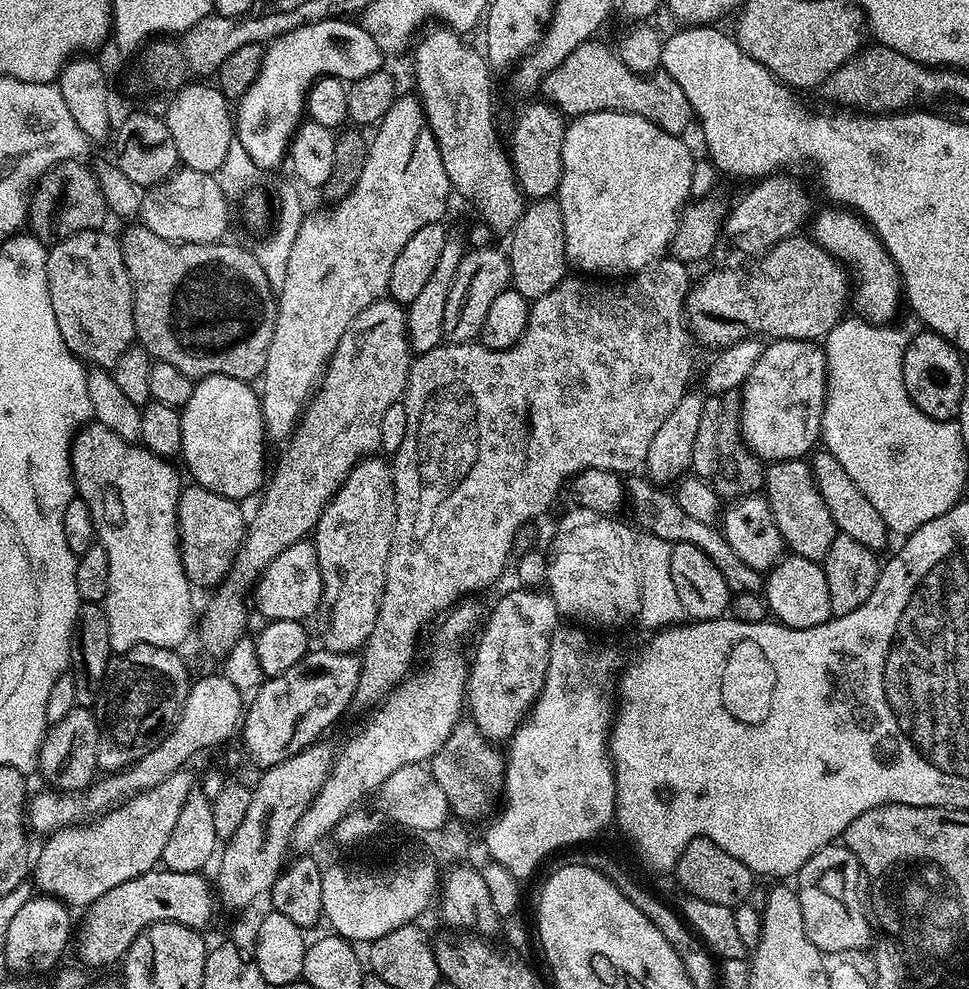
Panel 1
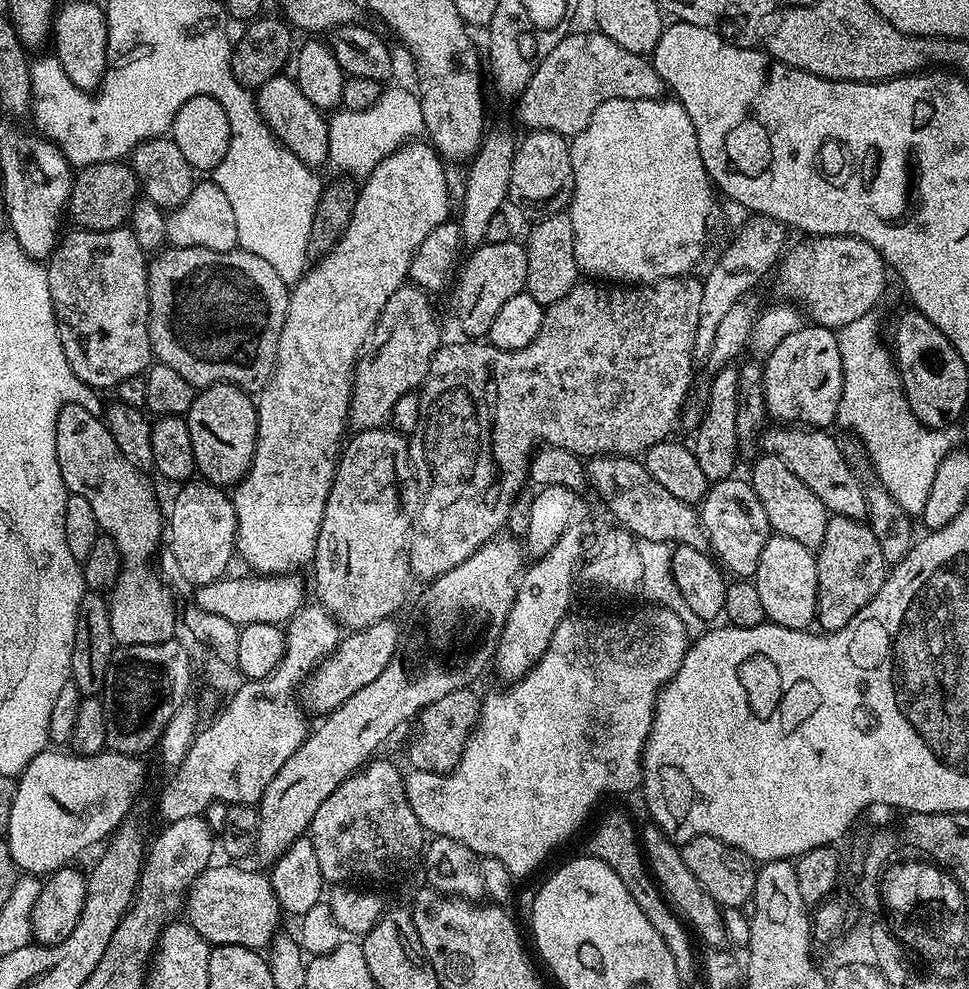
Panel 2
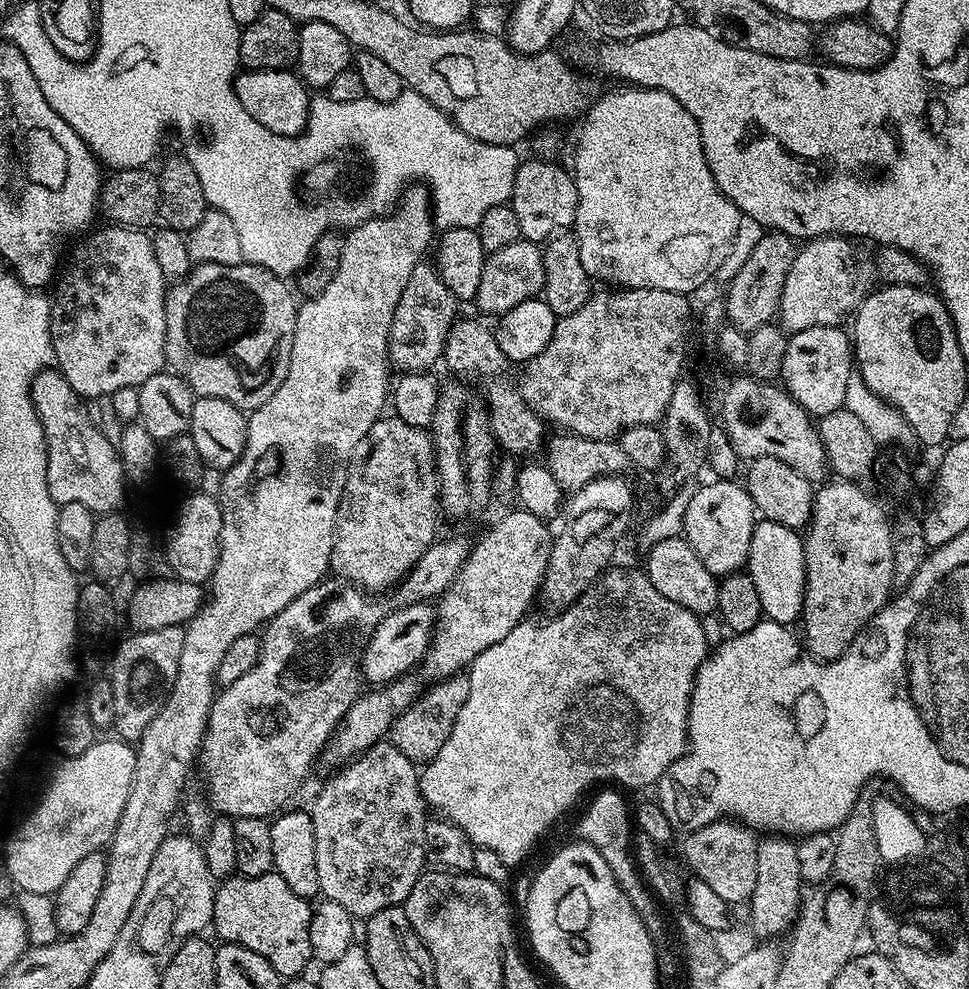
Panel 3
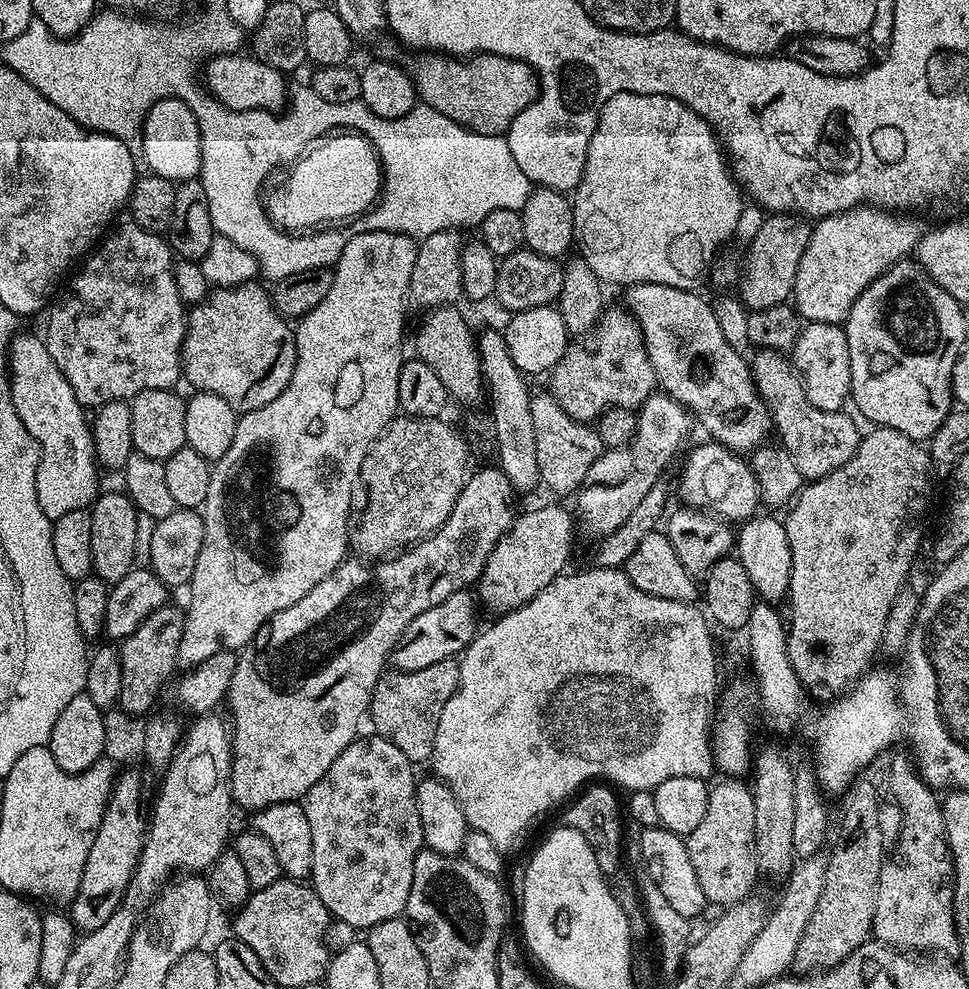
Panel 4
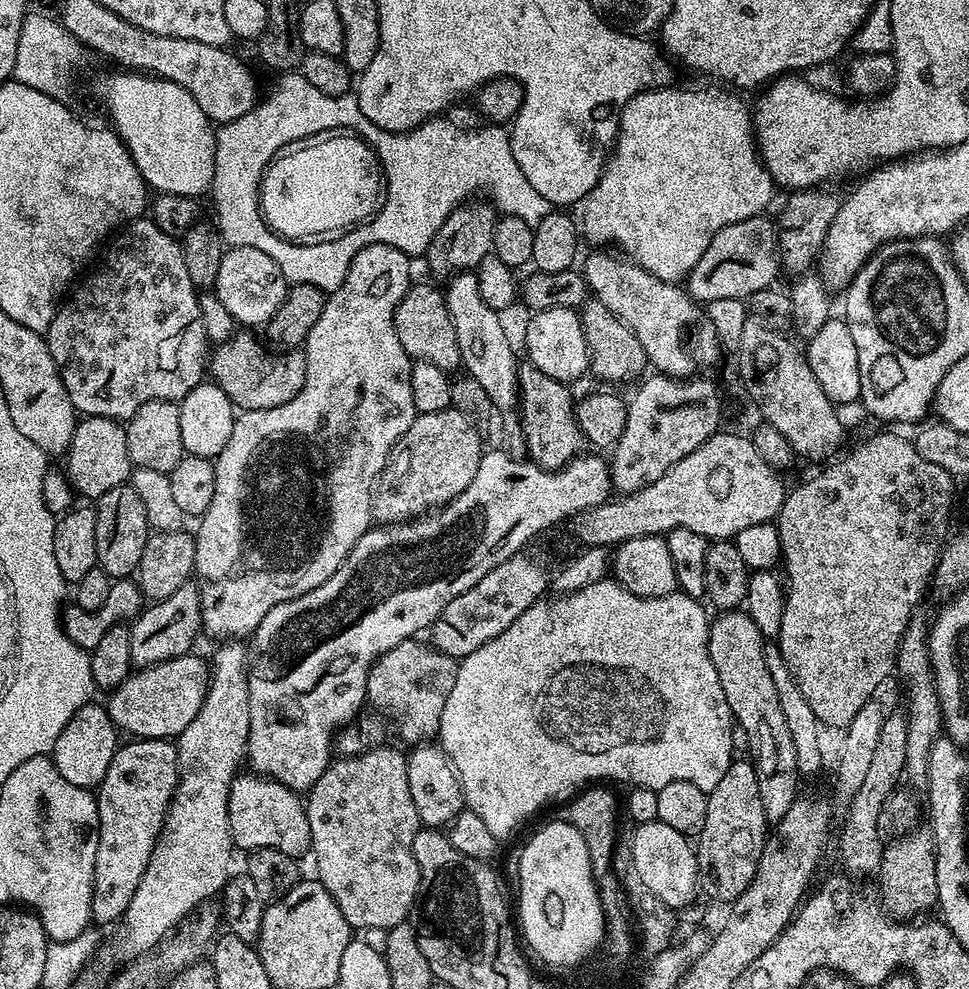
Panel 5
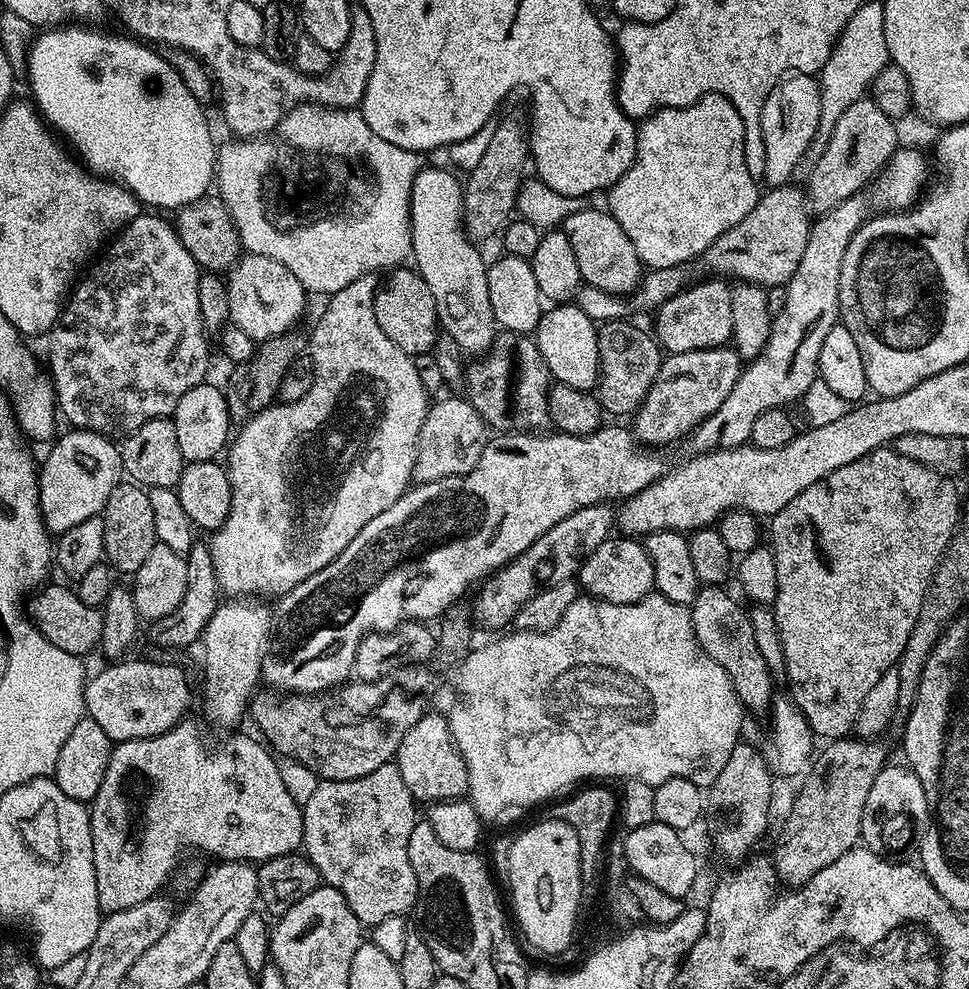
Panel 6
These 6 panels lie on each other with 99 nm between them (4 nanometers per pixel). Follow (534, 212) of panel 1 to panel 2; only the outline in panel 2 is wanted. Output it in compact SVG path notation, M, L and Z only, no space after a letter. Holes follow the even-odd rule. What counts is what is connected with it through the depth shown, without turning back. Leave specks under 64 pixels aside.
M567 211L545 215L528 232L524 244L526 250L526 282L528 295L545 306L566 298L570 290L581 279L580 267L574 258L574 226Z

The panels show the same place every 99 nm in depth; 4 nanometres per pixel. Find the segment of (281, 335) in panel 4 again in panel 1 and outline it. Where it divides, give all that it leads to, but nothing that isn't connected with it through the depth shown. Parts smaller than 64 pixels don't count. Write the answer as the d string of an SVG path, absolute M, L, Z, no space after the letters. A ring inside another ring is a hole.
M143 223L132 225L119 241L132 283L134 330L139 347L145 348L153 361L170 362L170 366L178 366L182 374L193 378L229 376L255 381L255 376L257 379L266 366L266 354L270 354L278 307L277 293L270 286L270 278L266 278L266 270L262 270L255 251L229 242L176 244L173 240L158 238Z

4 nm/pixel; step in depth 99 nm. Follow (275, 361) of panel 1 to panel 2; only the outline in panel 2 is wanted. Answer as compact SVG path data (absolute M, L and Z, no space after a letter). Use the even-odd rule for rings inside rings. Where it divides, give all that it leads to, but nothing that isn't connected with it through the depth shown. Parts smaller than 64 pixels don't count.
M416 138L411 142L404 144L401 148L395 148L390 155L382 158L378 166L359 185L356 193L356 205L350 218L350 226L346 226L346 232L342 238L333 244L330 251L319 257L305 271L304 275L296 281L294 287L288 293L288 309L286 310L286 322L278 342L278 358L276 359L276 369L272 372L272 377L268 383L260 389L258 393L258 403L256 404L256 449L252 464L248 468L248 473L240 479L239 484L231 489L232 505L236 515L236 552L249 564L253 573L261 576L282 576L295 573L296 568L311 565L314 558L314 550L318 542L318 530L322 526L322 514L326 510L326 498L330 494L332 479L336 473L336 461L338 453L342 448L342 439L344 428L349 427L348 422L348 404L352 401L352 370L356 366L356 358L363 348L365 340L372 332L372 327L376 325L378 314L386 302L390 302L390 294L394 290L405 287L408 280L408 271L410 262L414 258L414 250L422 246L422 241L426 239L426 234L434 230L434 226L442 226L444 220L449 219L448 212L448 176L444 173L446 167L445 161L439 152L432 147L431 143L423 139Z

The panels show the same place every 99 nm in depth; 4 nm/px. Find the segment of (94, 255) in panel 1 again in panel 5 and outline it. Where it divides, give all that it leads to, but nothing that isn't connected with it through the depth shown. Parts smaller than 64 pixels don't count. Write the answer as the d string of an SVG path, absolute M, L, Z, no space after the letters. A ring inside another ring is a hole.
M148 218L133 220L123 225L111 237L111 240L112 245L109 246L104 261L88 277L85 275L75 285L75 288L77 287L76 293L74 293L74 288L71 295L57 307L56 317L50 322L46 339L50 354L56 363L58 374L66 386L66 394L72 405L76 407L77 413L81 417L97 416L98 418L110 418L111 420L127 422L136 413L138 406L146 406L146 402L154 402L155 400L179 402L183 400L193 386L205 379L206 357L210 352L210 344L204 334L202 318L199 317L198 290L190 282L190 270L186 270L186 258L184 257L181 241L175 236L167 236L162 230L158 230L156 223Z

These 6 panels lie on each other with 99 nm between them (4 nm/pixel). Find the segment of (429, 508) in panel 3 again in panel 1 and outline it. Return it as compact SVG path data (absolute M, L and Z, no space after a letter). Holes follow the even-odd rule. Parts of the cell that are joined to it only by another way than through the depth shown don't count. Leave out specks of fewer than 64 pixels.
M372 454L358 461L342 486L333 494L322 510L314 529L314 543L318 554L318 570L322 574L322 598L320 599L320 636L323 649L328 652L352 652L370 638L376 621L376 611L382 598L386 562L390 554L395 524L395 492L392 489L392 466L386 459L379 460Z

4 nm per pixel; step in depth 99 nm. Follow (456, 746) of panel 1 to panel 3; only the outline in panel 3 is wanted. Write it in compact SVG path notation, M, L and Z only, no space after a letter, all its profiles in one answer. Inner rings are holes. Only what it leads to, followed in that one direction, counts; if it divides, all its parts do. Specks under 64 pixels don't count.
M467 675L448 676L445 680L437 680L425 687L414 703L392 723L390 742L406 758L410 758L417 766L426 766L438 754L438 750L450 738L450 730L456 721L462 702L466 702L466 694L470 694L470 682Z

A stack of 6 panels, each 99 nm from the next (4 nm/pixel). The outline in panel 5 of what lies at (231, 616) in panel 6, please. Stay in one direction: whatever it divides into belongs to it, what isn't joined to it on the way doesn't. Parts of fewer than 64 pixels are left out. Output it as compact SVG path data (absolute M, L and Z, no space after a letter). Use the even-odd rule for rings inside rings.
M224 642L217 648L220 649L210 656L208 693L202 702L202 710L194 714L194 722L190 722L190 726L186 726L186 730L182 730L182 734L175 741L176 788L172 791L172 801L168 804L168 813L158 834L158 842L150 854L150 862L142 874L142 880L138 882L138 888L130 898L130 906L126 906L124 915L118 921L116 937L110 942L108 940L99 949L98 959L100 958L100 968L104 972L111 973L117 966L127 966L132 961L151 953L165 937L181 927L180 922L184 916L191 917L201 907L199 904L203 900L215 892L216 895L223 893L224 884L230 875L228 863L232 860L234 845L228 818L228 794L232 781L240 770L238 769L240 760L242 764L248 750L250 734L248 653L245 645L240 642Z

